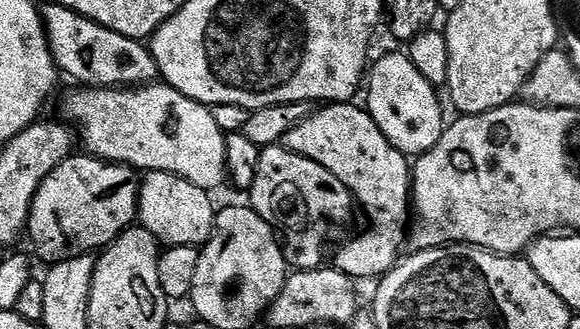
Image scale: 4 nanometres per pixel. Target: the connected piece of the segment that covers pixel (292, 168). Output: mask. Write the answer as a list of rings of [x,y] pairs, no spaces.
[[[282,143],[264,145],[260,148],[257,175],[253,175],[249,196],[251,196],[250,208],[254,209],[257,215],[261,215],[265,223],[269,223],[269,227],[283,246],[283,257],[288,266],[296,270],[320,268],[326,262],[323,260],[327,257],[327,248],[335,244],[338,246],[344,240],[342,237],[346,235],[347,228],[351,225],[351,216],[354,215],[355,209],[357,213],[357,202],[351,196],[349,187],[345,187],[345,183],[341,183],[341,179],[337,179],[333,171],[325,171],[321,163],[313,163],[313,159],[305,155],[289,151]]]

